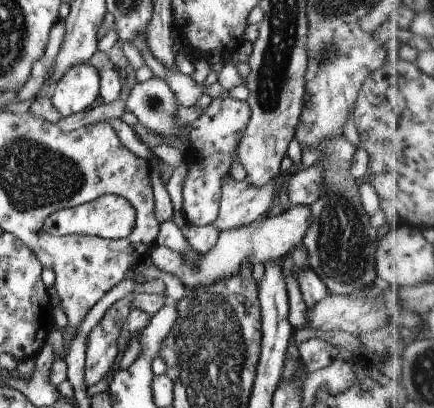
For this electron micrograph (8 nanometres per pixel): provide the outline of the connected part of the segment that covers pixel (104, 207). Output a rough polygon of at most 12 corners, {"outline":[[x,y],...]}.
{"outline":[[108,194],[54,211],[40,231],[103,239],[130,235],[135,212]]}

